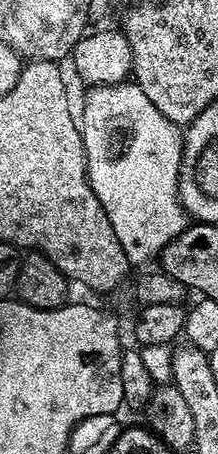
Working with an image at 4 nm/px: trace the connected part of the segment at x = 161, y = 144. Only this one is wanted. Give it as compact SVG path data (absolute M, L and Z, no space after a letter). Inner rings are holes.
M123 81L121 83L111 83L109 85L98 85L86 95L86 124L81 124L82 140L86 146L86 174L90 176L90 184L96 193L96 197L100 201L100 205L104 209L104 213L108 213L108 221L112 221L112 229L116 233L116 237L120 241L120 245L124 249L124 253L128 256L131 264L138 265L145 259L161 256L162 250L178 236L179 233L188 225L188 216L186 210L182 207L182 202L178 196L178 178L184 173L184 164L182 161L182 141L183 132L180 130L179 124L168 121L168 117L164 117L164 113L160 113L160 109L156 109L156 105L152 105L152 101L148 101L148 97L144 94L144 89L140 89L138 84L133 81ZM122 127L130 136L126 139L126 148L119 155L113 155L106 146L110 143L110 134Z

